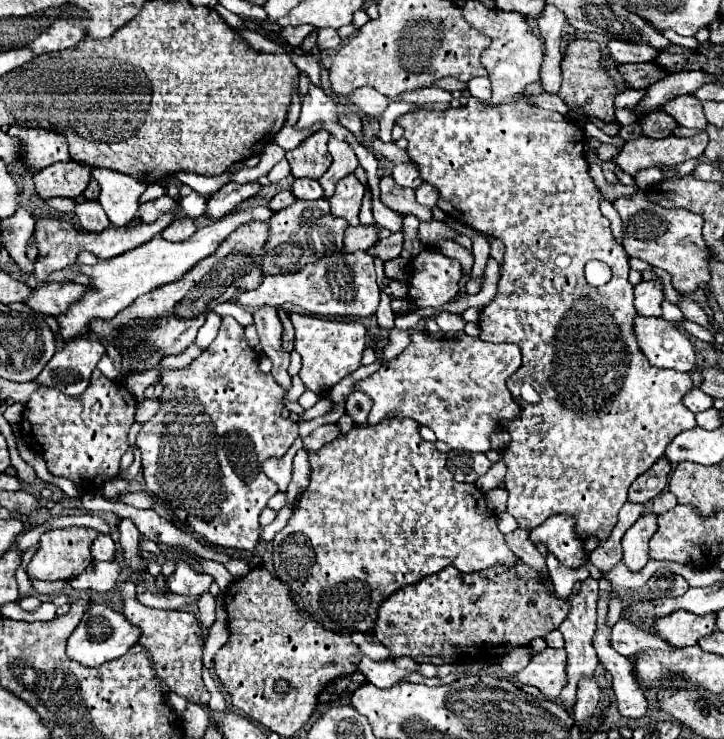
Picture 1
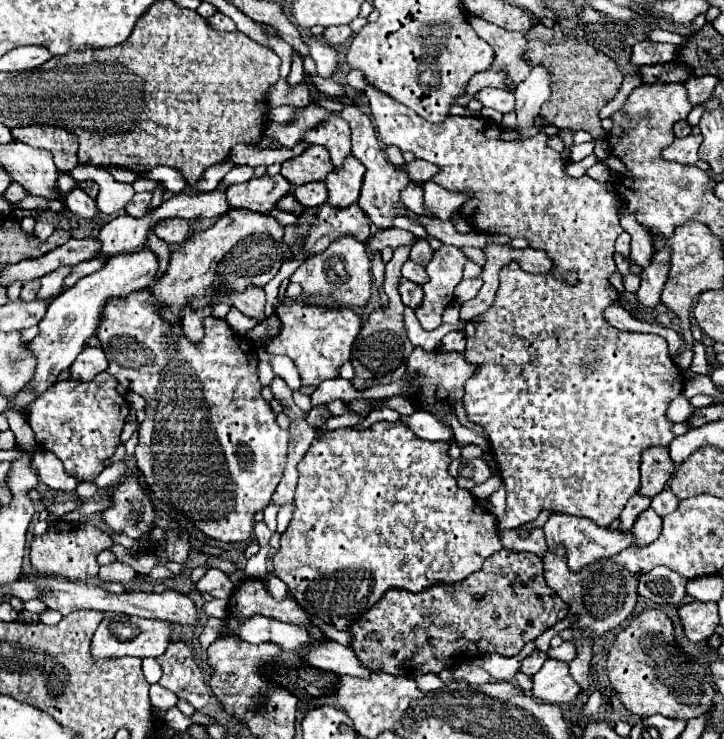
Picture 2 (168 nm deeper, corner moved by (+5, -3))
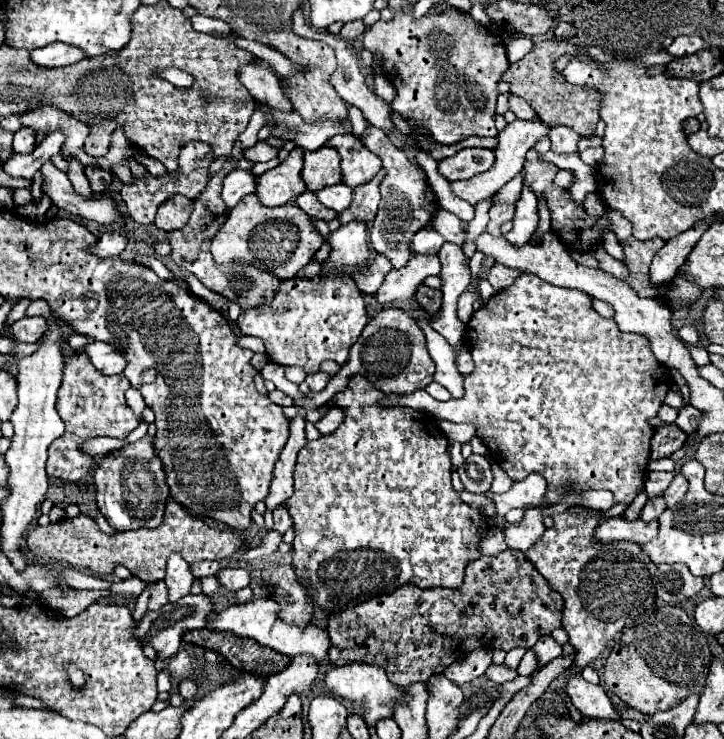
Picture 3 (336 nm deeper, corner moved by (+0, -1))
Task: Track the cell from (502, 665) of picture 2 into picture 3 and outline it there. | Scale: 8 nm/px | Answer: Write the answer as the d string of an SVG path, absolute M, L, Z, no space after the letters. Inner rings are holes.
M474 649L466 659L452 663L444 671L444 675L456 685L464 685L464 683L470 683L472 679L484 675L484 671L490 667L490 663L492 663L490 649Z

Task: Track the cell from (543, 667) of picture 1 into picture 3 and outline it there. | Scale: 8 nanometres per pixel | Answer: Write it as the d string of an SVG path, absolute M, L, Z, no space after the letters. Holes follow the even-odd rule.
M572 675L568 679L568 685L564 691L570 695L576 709L590 717L590 719L602 719L602 721L618 721L620 715L612 707L606 691L600 685L592 685L582 679L582 675Z

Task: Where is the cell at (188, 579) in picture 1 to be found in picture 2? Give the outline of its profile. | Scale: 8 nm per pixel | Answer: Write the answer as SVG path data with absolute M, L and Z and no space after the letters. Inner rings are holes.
M209 569L195 585L197 593L205 595L211 593L215 599L229 599L231 591L235 589L235 583L221 571L221 569Z

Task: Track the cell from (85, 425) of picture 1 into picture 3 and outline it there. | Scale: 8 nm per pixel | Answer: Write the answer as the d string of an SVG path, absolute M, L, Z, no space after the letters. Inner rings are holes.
M76 351L72 357L64 359L64 371L62 371L62 387L58 389L58 415L66 423L66 433L58 437L50 445L50 457L46 463L46 471L52 477L64 479L64 481L82 481L86 475L94 469L96 461L90 455L84 455L80 451L80 445L86 439L92 437L116 437L116 439L126 439L128 433L132 433L140 419L134 415L134 411L128 407L124 399L124 391L130 387L128 379L120 375L100 375L86 357L86 353Z

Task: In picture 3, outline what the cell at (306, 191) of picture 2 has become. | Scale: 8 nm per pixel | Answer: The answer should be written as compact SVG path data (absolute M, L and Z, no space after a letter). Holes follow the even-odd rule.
M344 183L326 187L324 191L318 191L316 195L318 195L322 205L326 205L328 209L334 209L336 213L346 211L350 207L350 203L352 203L352 189L348 185L344 185Z

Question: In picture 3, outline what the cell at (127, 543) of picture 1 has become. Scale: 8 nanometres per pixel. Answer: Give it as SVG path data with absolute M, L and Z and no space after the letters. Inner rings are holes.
M152 441L126 443L122 449L112 451L98 461L94 469L96 485L96 503L108 525L116 531L140 529L140 527L158 527L162 523L164 505L170 497L164 465L154 451Z

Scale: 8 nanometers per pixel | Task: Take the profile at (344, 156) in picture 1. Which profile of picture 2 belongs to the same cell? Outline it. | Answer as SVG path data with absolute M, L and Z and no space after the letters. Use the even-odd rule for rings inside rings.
M331 117L327 123L307 131L305 141L323 145L331 153L331 163L335 169L339 169L345 157L351 153L349 125L341 117Z

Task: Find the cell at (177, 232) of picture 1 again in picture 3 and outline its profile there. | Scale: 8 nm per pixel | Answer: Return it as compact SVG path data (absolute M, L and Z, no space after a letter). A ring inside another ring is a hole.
M172 195L158 207L154 225L162 231L174 231L188 223L190 213L192 213L192 201L184 195Z

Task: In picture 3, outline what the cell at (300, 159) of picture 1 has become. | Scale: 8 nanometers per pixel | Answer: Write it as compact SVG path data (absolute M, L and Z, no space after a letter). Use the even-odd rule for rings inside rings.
M322 147L318 151L308 151L304 155L302 179L308 191L320 191L330 185L342 183L340 175L340 155L332 147Z

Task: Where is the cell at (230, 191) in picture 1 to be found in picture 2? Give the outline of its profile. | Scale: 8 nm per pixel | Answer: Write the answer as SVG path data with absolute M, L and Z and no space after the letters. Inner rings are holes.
M263 175L263 177L253 177L249 183L229 185L225 195L229 207L233 209L243 207L257 213L269 213L277 205L277 201L289 193L289 189L291 185L285 177Z

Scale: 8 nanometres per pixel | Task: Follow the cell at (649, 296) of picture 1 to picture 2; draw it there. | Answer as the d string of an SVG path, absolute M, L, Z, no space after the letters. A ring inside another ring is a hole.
M669 249L655 253L651 265L641 273L641 287L637 291L637 299L639 305L645 309L651 309L661 303L661 291L669 273L667 259L669 259Z

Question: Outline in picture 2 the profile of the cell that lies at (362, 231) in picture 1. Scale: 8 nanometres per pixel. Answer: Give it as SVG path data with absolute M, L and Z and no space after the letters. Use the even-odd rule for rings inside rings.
M377 229L375 235L367 237L365 245L369 251L381 251L385 247L399 247L399 245L409 245L415 241L415 235L409 231L401 231L401 229Z

